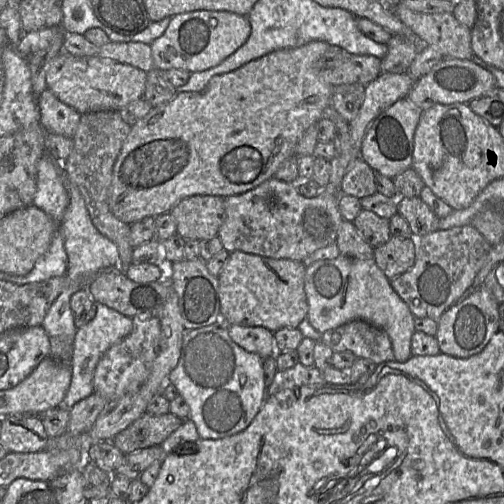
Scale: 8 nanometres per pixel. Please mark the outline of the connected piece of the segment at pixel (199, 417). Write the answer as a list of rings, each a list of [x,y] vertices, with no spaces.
[[[221,317],[215,324],[186,331],[178,362],[166,381],[175,386],[189,405],[189,419],[194,422],[201,439],[220,439],[242,432],[253,421],[267,398],[264,359],[237,345],[229,336],[228,326]]]

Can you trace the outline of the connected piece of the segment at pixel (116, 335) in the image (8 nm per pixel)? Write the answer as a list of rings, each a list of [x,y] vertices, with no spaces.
[[[96,303],[96,315],[92,321],[77,329],[74,351],[70,361],[72,378],[62,406],[70,410],[77,402],[94,393],[93,377],[95,368],[103,354],[114,344],[124,339],[132,330],[132,318],[125,316],[108,306]]]

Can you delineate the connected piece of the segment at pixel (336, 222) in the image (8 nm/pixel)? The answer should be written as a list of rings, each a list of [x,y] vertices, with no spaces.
[[[272,177],[245,193],[224,198],[225,220],[217,237],[224,250],[229,253],[242,251],[274,259],[302,262],[316,250],[336,242],[339,226],[344,220],[338,206],[339,196],[340,193],[322,189],[316,197],[306,198],[296,190],[293,184]]]

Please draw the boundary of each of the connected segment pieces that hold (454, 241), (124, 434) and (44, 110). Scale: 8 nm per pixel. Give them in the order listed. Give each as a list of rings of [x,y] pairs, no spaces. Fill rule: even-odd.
[[[472,225],[436,230],[417,240],[417,254],[411,269],[391,279],[391,286],[416,318],[437,321],[472,286],[492,248]]]
[[[146,412],[118,433],[112,439],[112,443],[124,455],[143,448],[159,446],[181,426],[182,422],[183,419],[170,412],[164,415],[151,415]]]
[[[48,88],[37,97],[37,105],[40,125],[46,133],[74,136],[82,114],[60,101]]]

